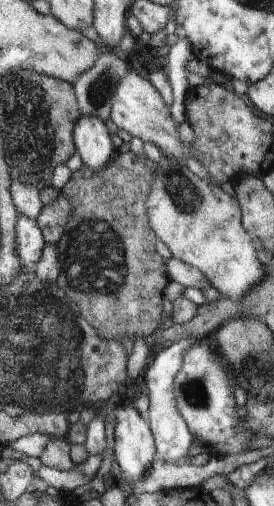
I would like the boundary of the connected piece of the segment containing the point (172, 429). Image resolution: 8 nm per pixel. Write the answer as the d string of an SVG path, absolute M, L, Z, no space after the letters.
M182 339L176 341L168 349L158 349L154 351L148 370L145 372L146 389L150 396L150 411L146 417L146 423L150 427L154 445L156 447L156 458L164 463L182 463L188 457L188 451L192 447L193 437L190 435L186 421L182 419L176 401L174 401L174 377L182 368L182 361L186 351L192 347L194 339Z

